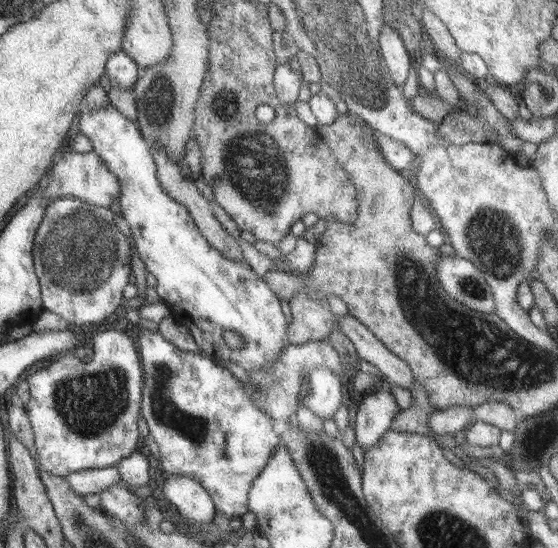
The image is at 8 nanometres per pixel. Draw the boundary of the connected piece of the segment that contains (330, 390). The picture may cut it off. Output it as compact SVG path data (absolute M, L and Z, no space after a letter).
M316 368L310 373L310 389L303 401L323 421L331 418L341 406L344 382L333 373L332 368Z

